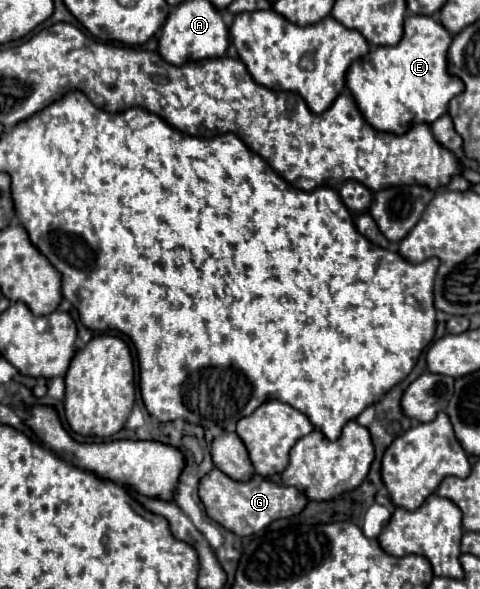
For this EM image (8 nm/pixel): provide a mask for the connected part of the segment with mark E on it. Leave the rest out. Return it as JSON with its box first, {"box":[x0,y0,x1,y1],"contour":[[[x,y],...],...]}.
{"box":[346,16,464,134],"contour":[[[408,16],[404,24],[404,38],[398,46],[376,46],[370,54],[362,56],[350,66],[346,76],[346,86],[350,88],[358,108],[364,118],[382,132],[406,134],[414,124],[432,124],[448,110],[448,102],[464,90],[464,84],[458,76],[448,72],[448,48],[452,44],[452,34],[430,16]]]}

